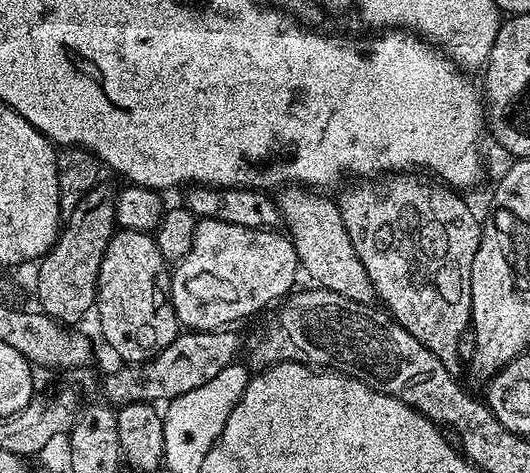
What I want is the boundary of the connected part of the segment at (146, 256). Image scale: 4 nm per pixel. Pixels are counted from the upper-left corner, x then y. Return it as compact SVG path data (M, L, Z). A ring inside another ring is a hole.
M116 230L100 265L96 281L94 314L99 314L103 339L127 365L144 363L181 334L181 324L171 304L171 271L157 249L154 234Z

